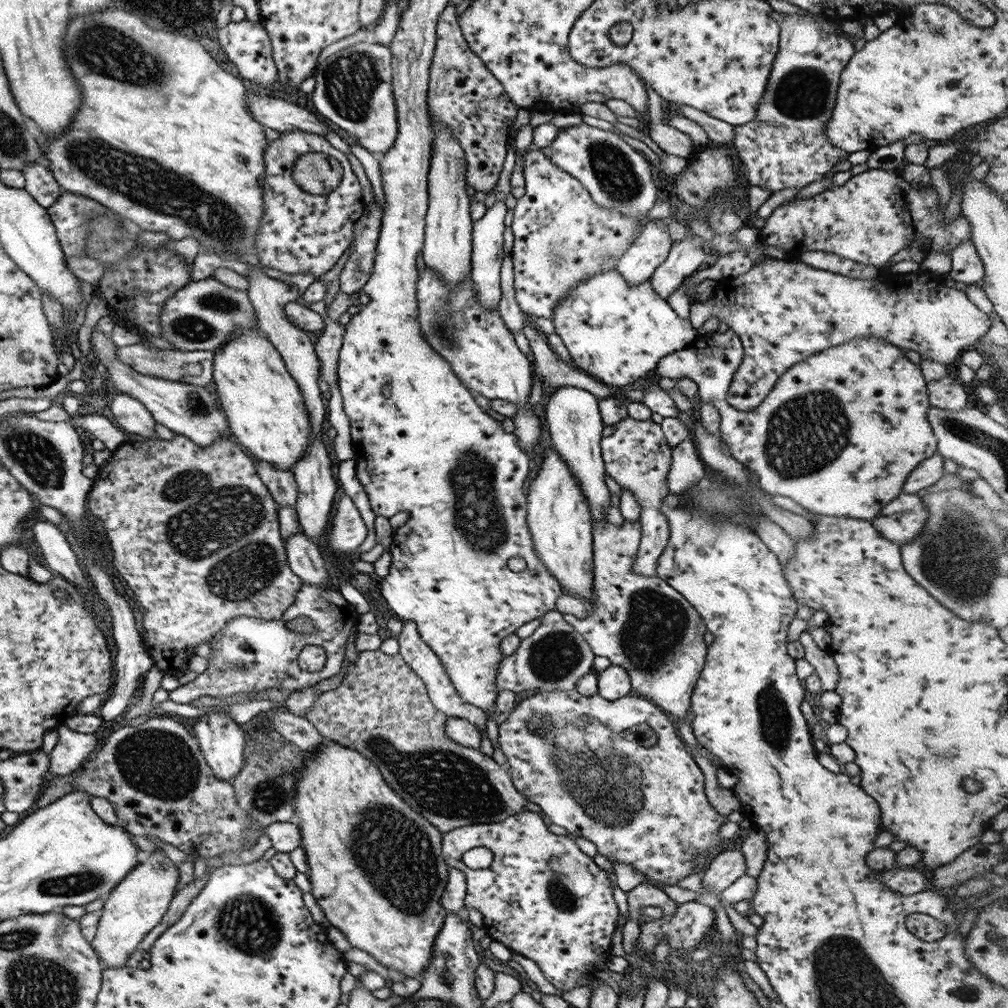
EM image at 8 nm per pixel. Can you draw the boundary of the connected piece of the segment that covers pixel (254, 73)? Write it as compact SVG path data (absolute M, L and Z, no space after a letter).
M246 19L238 22L229 21L225 26L217 29L217 42L227 60L237 67L236 76L273 90L273 84L277 83L277 68L272 59L269 37L260 21Z

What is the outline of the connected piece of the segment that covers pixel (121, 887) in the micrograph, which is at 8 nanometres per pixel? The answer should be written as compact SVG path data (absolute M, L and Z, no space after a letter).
M161 849L158 853L142 854L140 862L108 892L109 896L98 912L99 920L91 940L91 947L105 964L102 968L124 968L127 956L136 951L143 936L159 923L177 892L177 865Z

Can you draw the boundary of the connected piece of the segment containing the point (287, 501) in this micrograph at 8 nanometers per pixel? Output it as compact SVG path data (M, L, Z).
M257 460L256 472L262 479L262 483L267 488L271 498L273 498L277 508L279 506L291 506L294 508L297 498L297 485L293 478L292 471L275 470L271 464Z

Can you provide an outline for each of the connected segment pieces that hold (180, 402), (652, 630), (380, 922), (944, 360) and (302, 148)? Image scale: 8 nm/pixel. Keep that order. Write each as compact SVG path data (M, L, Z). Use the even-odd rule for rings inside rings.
M93 330L89 342L91 358L105 368L108 378L107 386L111 392L125 393L137 399L151 413L157 424L169 428L174 434L185 436L197 446L211 446L219 436L225 434L228 427L225 413L223 413L216 396L211 395L205 387L153 378L134 372L130 366L117 360L115 344L113 344L110 334L101 334L101 332Z
M639 519L622 521L620 526L607 521L592 521L592 598L585 603L589 611L583 620L571 614L562 614L562 618L583 636L594 656L605 657L611 665L619 666L627 672L632 694L651 701L672 722L676 719L686 723L686 716L690 713L690 696L706 656L707 646L703 642L706 626L684 596L663 580L636 576L630 572L640 532Z
M323 739L313 752L303 753L293 809L301 835L299 848L303 848L307 861L310 892L329 924L344 934L350 946L369 953L381 966L419 979L431 960L433 940L446 915L440 905L448 871L441 857L442 833L387 786L371 760L328 739Z
M796 257L788 261L783 261L781 259L763 260L763 262L755 264L753 268L749 268L745 274L739 274L739 276L733 277L720 277L715 281L713 296L711 296L707 302L703 302L703 304L692 302L689 307L689 321L691 327L694 329L699 328L709 316L715 316L719 323L726 324L727 328L731 329L731 331L739 337L743 348L741 364L733 374L725 396L727 403L729 403L731 407L743 412L751 411L751 409L757 407L757 405L759 405L759 403L765 398L765 395L767 395L767 393L773 388L774 382L781 377L783 372L786 372L787 368L811 355L814 355L816 352L829 348L829 346L837 346L849 339L854 339L855 337L867 337L873 335L873 337L883 339L883 341L887 341L901 350L904 348L907 350L914 350L919 354L921 359L931 359L936 363L941 363L945 366L946 364L957 363L961 351L978 347L979 338L987 332L990 325L987 315L970 302L964 292L947 287L945 282L943 282L943 277L941 275L934 275L929 271L923 271L918 268L914 272L908 274L895 273L892 275L883 272L876 275L876 280L873 280L873 278L862 280L813 268L801 262Z
M300 131L281 133L277 140L269 141L263 150L265 173L263 186L261 186L261 197L263 197L263 216L259 218L259 234L256 237L254 252L256 252L261 267L273 268L285 274L311 274L313 278L319 279L327 270L341 258L345 248L353 239L354 222L361 216L363 202L361 198L361 187L357 178L353 175L349 162L344 154L331 147L323 137ZM307 152L322 152L327 156L335 158L342 167L342 176L339 184L325 195L313 195L303 192L295 184L291 177L292 167L295 160Z

